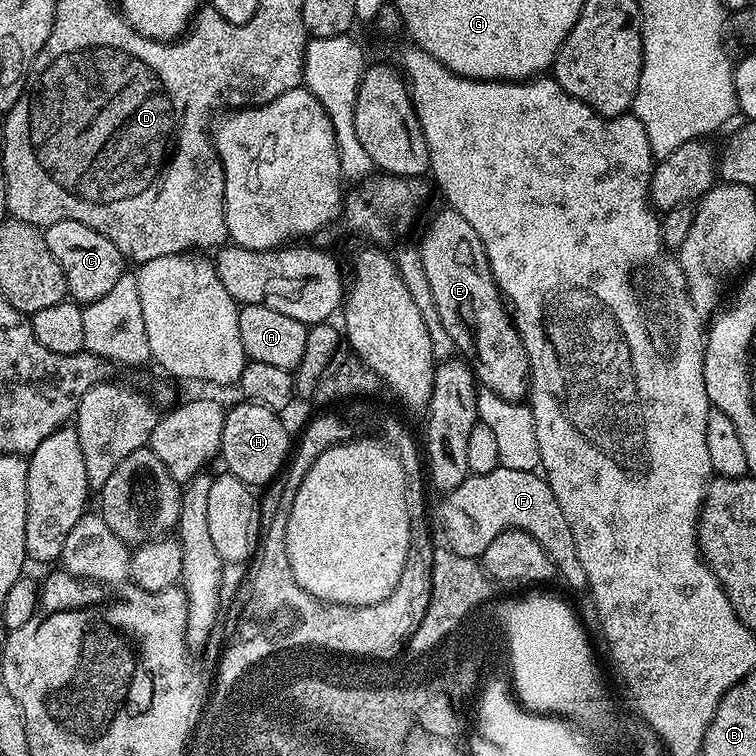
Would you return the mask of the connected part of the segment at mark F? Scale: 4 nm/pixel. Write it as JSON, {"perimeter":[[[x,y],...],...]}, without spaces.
{"perimeter":[[[495,468],[490,474],[469,474],[464,481],[443,497],[444,505],[440,508],[440,520],[444,523],[444,536],[447,547],[458,555],[473,558],[483,557],[486,546],[498,538],[498,534],[508,532],[511,528],[520,528],[530,534],[546,550],[546,554],[556,563],[556,571],[572,588],[587,589],[588,579],[586,570],[582,570],[582,562],[578,562],[578,554],[574,550],[574,534],[570,534],[570,526],[562,514],[562,506],[558,506],[558,498],[554,498],[554,490],[550,490],[543,475],[526,470],[510,470],[509,468]]]}

